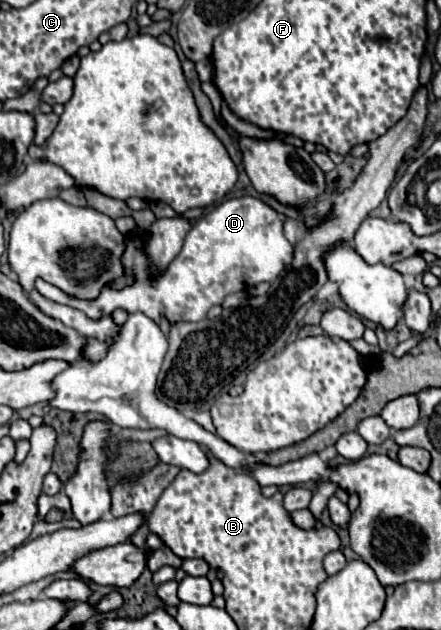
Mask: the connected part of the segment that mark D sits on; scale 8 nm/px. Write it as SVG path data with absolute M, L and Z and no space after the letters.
M254 196L232 198L210 208L208 214L194 222L186 234L182 252L160 272L152 270L150 258L144 250L144 240L140 236L128 238L124 242L126 248L122 252L122 266L124 274L134 278L130 286L118 290L114 282L110 282L94 300L74 298L42 278L36 280L34 288L44 298L54 300L56 304L78 308L92 320L100 320L102 316L110 316L116 308L122 308L128 314L144 312L156 324L162 318L166 318L170 324L200 322L208 310L216 304L222 304L228 294L248 290L260 282L274 282L286 264L292 262L294 246L284 236L284 222L284 214L276 212L272 206Z

